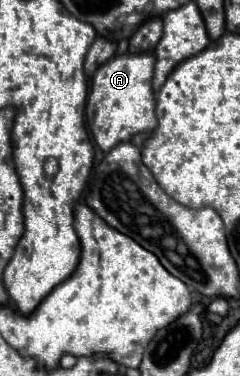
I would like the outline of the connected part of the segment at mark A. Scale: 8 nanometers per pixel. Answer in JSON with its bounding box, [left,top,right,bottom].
[87,49,157,153]

